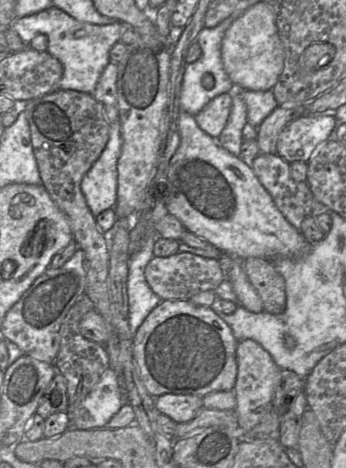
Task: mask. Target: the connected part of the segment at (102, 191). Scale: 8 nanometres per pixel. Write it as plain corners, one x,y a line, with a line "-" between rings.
116,121
110,124
110,136
104,150
81,181
82,193
95,217
116,204
117,164
122,143
121,125

